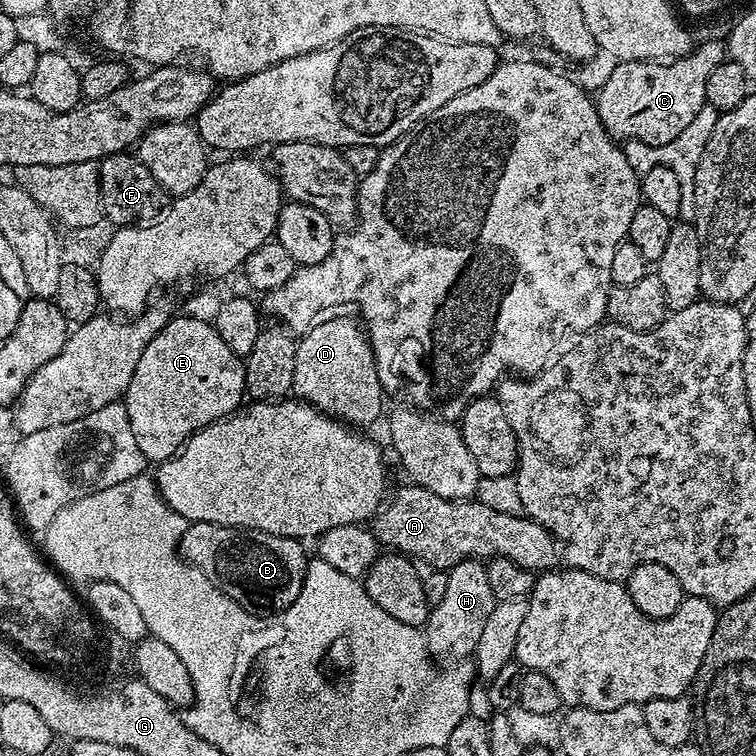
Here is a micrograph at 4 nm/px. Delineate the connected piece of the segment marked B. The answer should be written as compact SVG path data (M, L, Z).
M192 522L178 536L178 552L192 567L198 569L218 590L225 592L247 612L275 614L293 604L304 585L309 557L299 539L255 532L252 528L227 528L214 522Z

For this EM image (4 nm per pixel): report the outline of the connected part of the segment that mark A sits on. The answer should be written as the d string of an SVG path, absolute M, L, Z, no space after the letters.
M411 482L405 483L405 488L400 488L396 493L391 493L390 499L381 507L380 511L372 517L370 530L376 536L376 541L385 549L412 560L422 559L434 570L449 570L455 564L473 558L491 558L501 556L526 571L539 574L555 569L556 556L558 560L558 541L555 536L548 533L541 524L528 519L521 514L506 514L502 510L494 510L490 506L481 504L479 500L447 500L438 498L438 494L430 494L422 486Z

